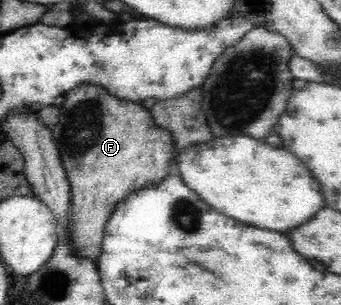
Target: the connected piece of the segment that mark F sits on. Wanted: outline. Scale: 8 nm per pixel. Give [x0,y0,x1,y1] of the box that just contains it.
[51,82,177,262]

